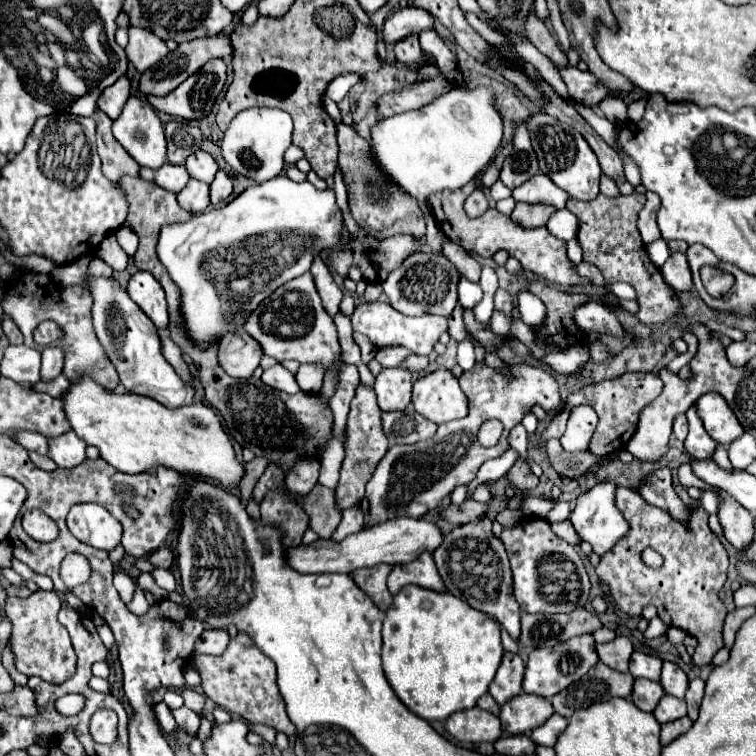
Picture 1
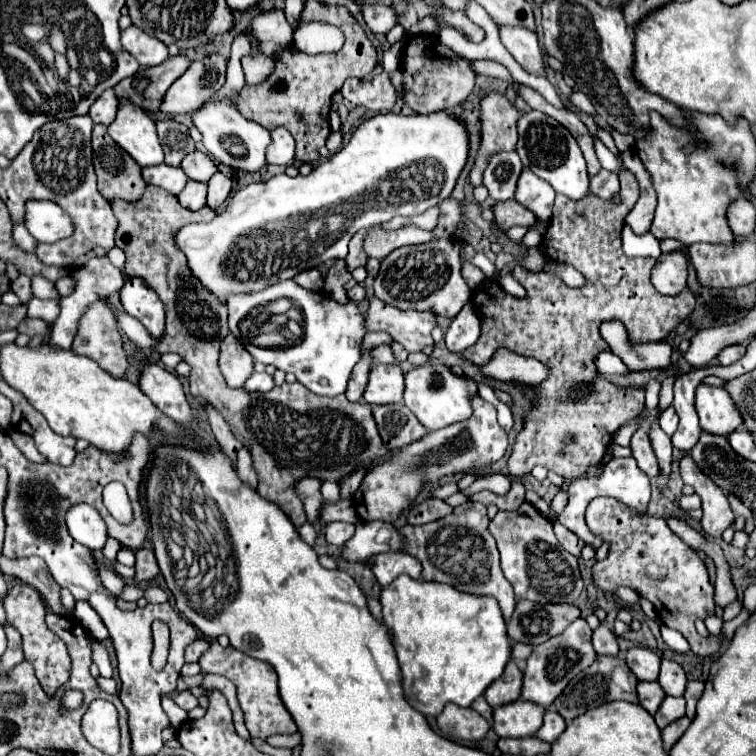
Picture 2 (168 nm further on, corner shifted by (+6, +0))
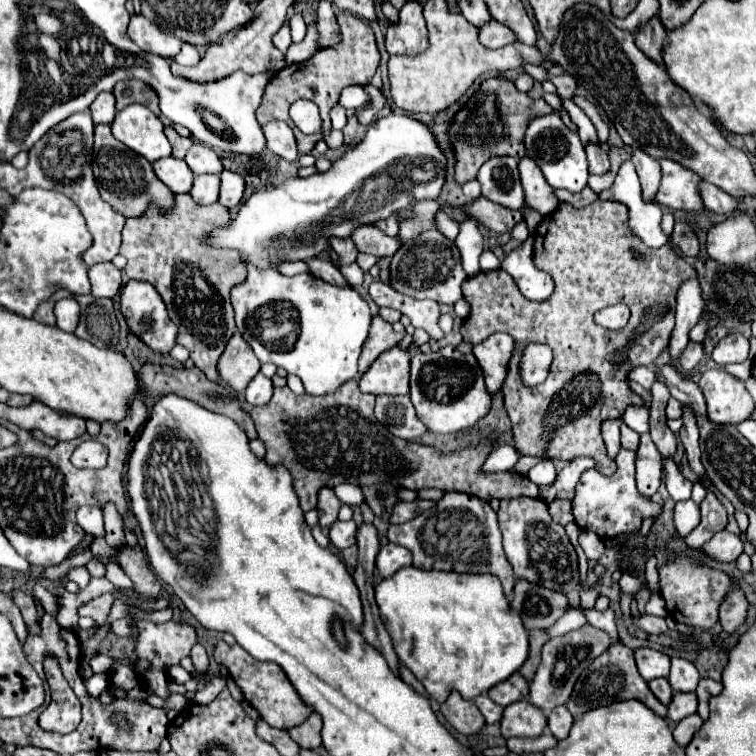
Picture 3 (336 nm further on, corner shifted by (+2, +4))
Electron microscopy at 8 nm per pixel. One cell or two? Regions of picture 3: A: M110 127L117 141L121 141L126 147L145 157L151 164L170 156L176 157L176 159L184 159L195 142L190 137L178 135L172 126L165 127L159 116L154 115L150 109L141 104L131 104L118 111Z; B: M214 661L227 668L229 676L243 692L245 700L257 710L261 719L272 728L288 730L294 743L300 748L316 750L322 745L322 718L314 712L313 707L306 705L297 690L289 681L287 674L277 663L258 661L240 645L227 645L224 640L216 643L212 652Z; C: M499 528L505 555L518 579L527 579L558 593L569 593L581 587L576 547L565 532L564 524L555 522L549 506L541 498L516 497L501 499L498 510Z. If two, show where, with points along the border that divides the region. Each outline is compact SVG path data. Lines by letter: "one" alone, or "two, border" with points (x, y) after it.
A: two, border (164, 126), (163, 132), (170, 145), (172, 155)
B: two, border (314, 712), (299, 724), (287, 729)
C: one

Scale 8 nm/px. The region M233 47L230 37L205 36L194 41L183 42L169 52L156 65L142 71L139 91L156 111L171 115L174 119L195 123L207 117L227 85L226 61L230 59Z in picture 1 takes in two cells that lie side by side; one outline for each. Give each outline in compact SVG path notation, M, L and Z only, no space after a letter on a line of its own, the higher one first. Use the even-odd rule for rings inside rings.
M222 34L183 42L177 46L177 49L169 52L162 60L159 60L156 65L152 65L147 70L142 71L139 79L139 91L141 91L140 93L142 93L144 98L150 95L164 97L177 88L178 85L181 85L190 75L199 71L207 61L213 58L227 61L230 59L232 53L233 47L230 37L222 36Z
M213 58L199 71L196 71L193 75L190 75L188 79L185 79L181 85L173 89L171 93L168 93L164 97L158 97L150 95L146 97L147 102L152 105L156 111L171 115L174 119L187 120L191 123L195 123L196 120L201 117L207 117L215 105L215 101L218 100L218 96L227 85L227 68L226 61L220 58Z

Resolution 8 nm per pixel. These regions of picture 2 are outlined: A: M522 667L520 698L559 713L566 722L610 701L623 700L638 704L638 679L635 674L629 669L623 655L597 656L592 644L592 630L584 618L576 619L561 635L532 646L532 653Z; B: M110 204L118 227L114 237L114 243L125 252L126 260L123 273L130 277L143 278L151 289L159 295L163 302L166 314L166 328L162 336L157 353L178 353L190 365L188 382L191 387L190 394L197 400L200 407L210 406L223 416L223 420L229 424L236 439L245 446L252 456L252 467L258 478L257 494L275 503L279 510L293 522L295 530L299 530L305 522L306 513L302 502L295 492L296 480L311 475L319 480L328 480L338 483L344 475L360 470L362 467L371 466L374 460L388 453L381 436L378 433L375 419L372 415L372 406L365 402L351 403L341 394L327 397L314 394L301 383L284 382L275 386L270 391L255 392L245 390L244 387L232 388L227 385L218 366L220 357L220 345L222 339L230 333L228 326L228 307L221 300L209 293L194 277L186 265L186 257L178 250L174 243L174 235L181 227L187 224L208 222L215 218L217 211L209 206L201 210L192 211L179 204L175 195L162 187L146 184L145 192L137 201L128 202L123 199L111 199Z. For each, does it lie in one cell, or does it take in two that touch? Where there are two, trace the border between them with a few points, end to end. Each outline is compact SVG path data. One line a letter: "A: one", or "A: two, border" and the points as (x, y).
A: two, border (598, 656), (591, 664), (568, 681), (549, 705), (549, 708)
B: one

